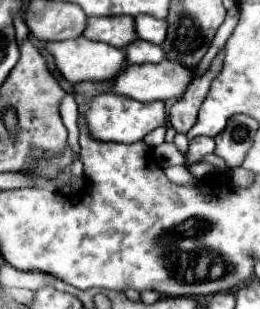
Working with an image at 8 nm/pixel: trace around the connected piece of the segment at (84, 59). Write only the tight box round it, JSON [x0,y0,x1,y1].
[46,37,126,81]

